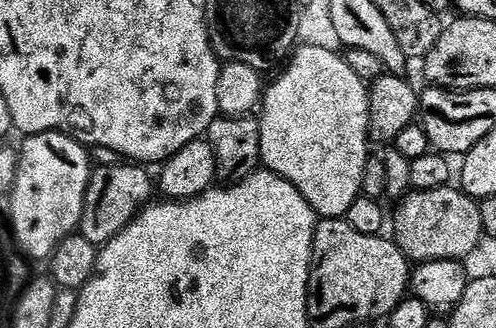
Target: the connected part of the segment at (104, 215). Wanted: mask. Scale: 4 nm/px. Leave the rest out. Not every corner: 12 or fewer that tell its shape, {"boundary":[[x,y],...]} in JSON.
{"boundary":[[137,164],[96,167],[80,233],[110,242],[155,194]]}

